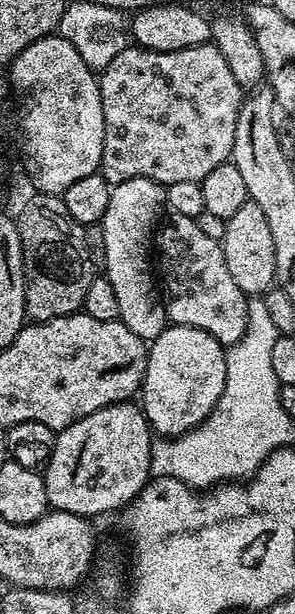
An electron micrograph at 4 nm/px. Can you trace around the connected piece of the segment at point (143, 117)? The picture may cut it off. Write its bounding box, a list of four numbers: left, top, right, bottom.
[99,42,243,186]

